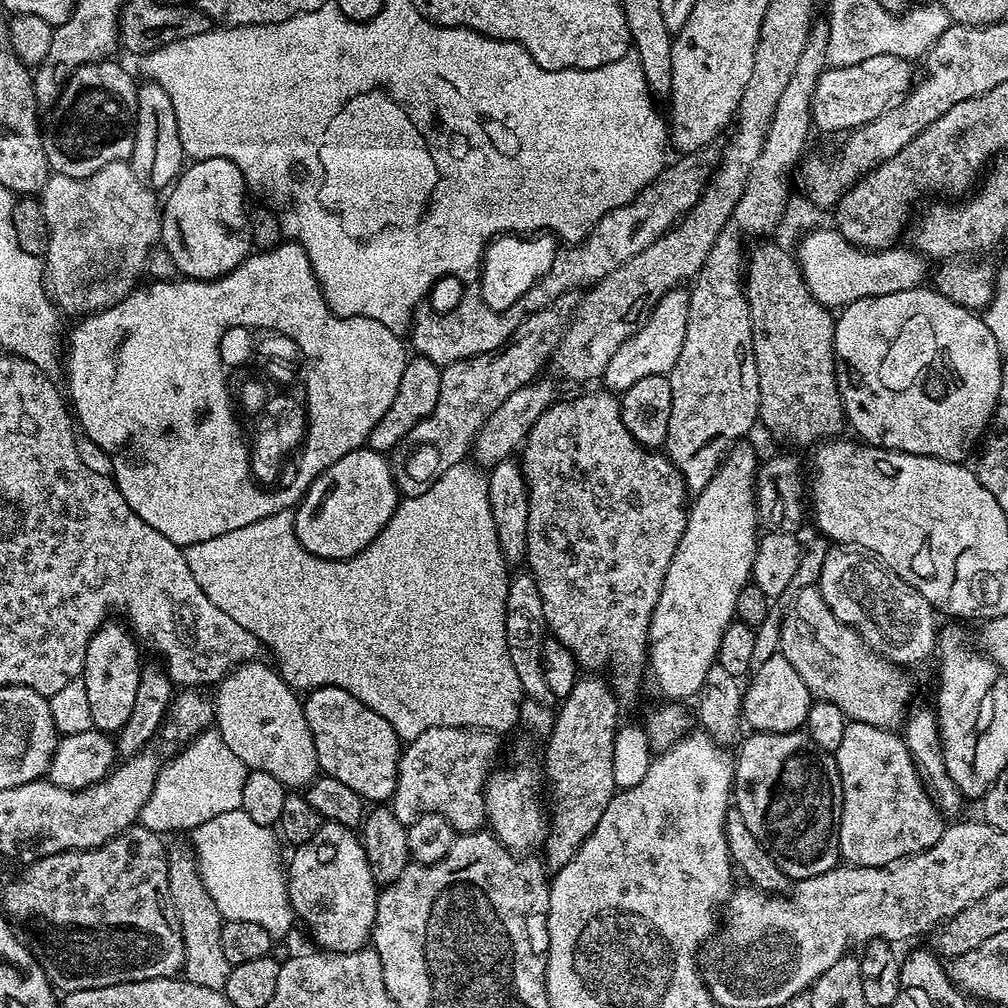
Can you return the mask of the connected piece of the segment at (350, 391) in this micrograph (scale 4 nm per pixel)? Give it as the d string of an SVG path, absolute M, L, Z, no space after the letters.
M282 242L267 251L270 253L270 284L258 294L248 312L248 324L275 324L275 328L284 328L284 332L292 332L292 340L304 344L309 361L320 360L320 372L308 370L303 373L306 378L303 395L308 396L311 403L311 425L320 426L316 456L320 459L319 467L325 469L338 462L338 458L345 456L350 449L365 447L380 420L380 413L387 410L390 402L394 402L394 394L398 394L398 382L402 382L402 370L408 365L410 356L404 353L404 344L400 341L403 339L384 324L374 324L361 316L335 316L328 309L320 286L288 288L288 264L292 264L294 242Z

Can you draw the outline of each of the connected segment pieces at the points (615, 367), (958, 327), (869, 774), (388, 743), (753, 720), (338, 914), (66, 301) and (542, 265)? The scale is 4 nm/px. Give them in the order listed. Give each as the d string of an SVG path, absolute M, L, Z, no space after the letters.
M681 286L668 292L654 306L650 318L622 346L618 346L618 354L610 358L610 366L606 366L602 377L605 389L616 394L623 394L627 388L634 386L642 378L663 376L672 371L674 362L678 362L678 354L682 354L682 342L686 342L686 318L690 314L689 289Z
M913 290L895 292L883 298L871 300L854 300L843 309L844 316L837 315L836 322L836 381L840 387L840 397L844 403L844 415L850 428L857 432L863 443L873 448L887 448L889 452L909 452L915 456L935 456L938 460L963 461L964 452L972 448L972 443L980 436L980 428L989 427L998 403L998 363L996 344L988 335L988 327L973 309L959 307L952 300L945 300L935 290Z
M850 722L834 755L844 799L840 808L841 861L857 868L886 868L940 841L945 817L895 731Z
M334 686L311 689L302 703L314 738L319 771L330 778L338 778L342 786L350 786L365 802L391 801L402 751L402 741L394 726L390 726L382 714L374 714L370 706L358 702L358 698Z
M779 654L762 662L760 668L751 673L744 693L744 711L742 720L749 729L757 732L794 732L805 727L808 708L814 698L808 692L806 682L798 678L798 670L786 662Z
M326 822L310 838L310 842L299 845L295 849L292 861L286 864L288 897L292 902L292 911L308 923L312 936L316 939L317 949L333 952L357 952L369 943L376 917L376 898L378 885L370 874L370 862L366 862L366 854L361 837L353 829L344 828L340 824Z
M121 162L111 164L102 170L95 172L92 176L86 178L70 178L59 174L49 175L42 195L39 197L42 210L46 214L48 223L48 255L46 257L46 267L44 270L44 287L48 290L48 298L61 313L75 318L91 316L93 312L102 312L106 308L114 307L118 302L122 302L131 292L137 291L138 283L136 279L145 275L148 266L148 257L152 250L161 243L162 240L162 208L156 204L157 193L145 181L137 178L132 169L131 163Z
M505 234L496 237L486 247L480 267L482 278L478 282L478 289L485 303L498 311L506 310L512 306L533 283L548 272L557 251L558 240L552 234L532 237Z

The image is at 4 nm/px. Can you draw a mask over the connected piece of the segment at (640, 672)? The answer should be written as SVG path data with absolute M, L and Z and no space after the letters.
M599 390L600 392L588 392L585 396L576 396L573 400L561 399L559 402L552 404L551 407L547 408L545 412L538 418L538 422L534 422L534 426L529 430L527 436L523 440L522 453L524 452L524 462L519 465L520 472L524 476L525 486L528 489L528 500L529 500L529 516L528 516L528 547L526 565L528 564L527 571L536 580L538 594L541 595L542 610L545 611L545 618L543 623L548 626L552 632L551 635L558 642L562 642L562 646L566 646L566 650L570 650L570 654L574 654L577 665L581 669L587 670L589 673L596 674L608 664L608 668L612 671L610 675L610 684L613 689L621 697L632 696L636 692L636 683L643 678L644 672L646 676L646 669L649 667L650 661L648 658L648 649L650 647L650 641L648 639L648 631L652 626L652 615L654 614L656 607L660 604L660 595L662 594L662 586L664 585L664 579L666 578L666 570L670 570L670 562L674 558L674 550L678 550L678 542L682 538L684 533L684 527L688 521L688 508L686 503L684 504L684 496L686 497L686 489L684 486L684 478L680 475L680 471L672 465L671 460L668 459L667 455L661 454L656 450L649 450L644 447L643 444L639 444L636 439L630 434L630 430L626 430L626 426L622 422L620 417L620 402L619 399L611 391Z

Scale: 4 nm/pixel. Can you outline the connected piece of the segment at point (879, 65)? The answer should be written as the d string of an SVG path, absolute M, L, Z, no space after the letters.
M882 54L846 68L825 68L818 78L812 99L815 131L847 134L863 124L874 122L874 118L878 118L889 108L895 108L908 95L914 84L912 67L913 61L903 60L901 56Z

